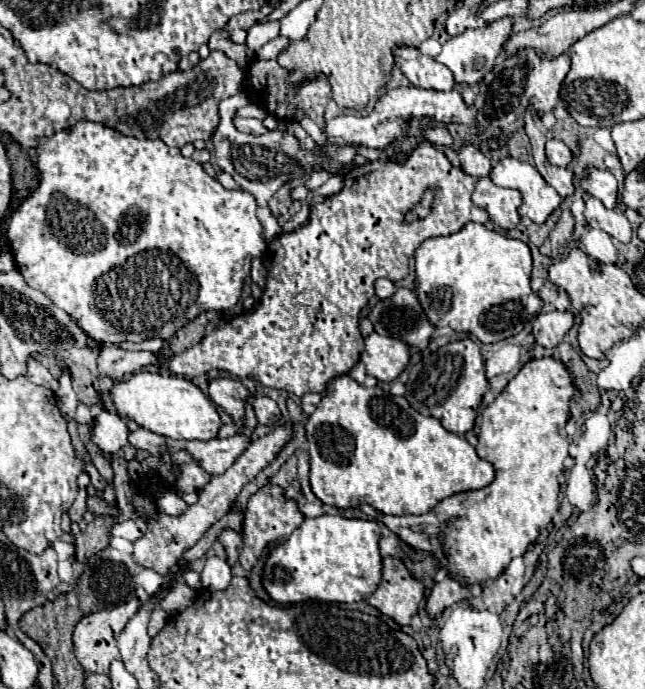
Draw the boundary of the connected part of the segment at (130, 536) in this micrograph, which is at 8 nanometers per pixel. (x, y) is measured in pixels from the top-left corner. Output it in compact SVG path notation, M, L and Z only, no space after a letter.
M141 518L127 520L127 522L113 526L113 536L121 536L129 542L137 542L143 534L145 534L145 520L141 520Z

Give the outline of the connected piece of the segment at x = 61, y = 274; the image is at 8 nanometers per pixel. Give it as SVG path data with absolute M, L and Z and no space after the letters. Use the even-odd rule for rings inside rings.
M75 124L75 128L57 132L55 136L41 140L37 148L37 168L41 172L39 186L9 218L7 238L11 240L15 262L23 272L27 284L31 288L45 292L59 308L71 314L93 340L101 340L107 344L125 340L141 342L149 338L167 340L165 334L181 330L201 312L233 310L241 298L241 290L245 278L251 272L253 258L259 258L267 248L267 242L263 238L263 226L257 218L257 202L253 200L253 196L249 196L249 192L243 190L225 190L215 178L211 178L203 170L199 162L195 162L193 158L185 158L179 148L171 148L161 140L133 140L121 136L119 132L113 132L111 128L101 128L101 124ZM165 268L171 274L167 290L165 290Z

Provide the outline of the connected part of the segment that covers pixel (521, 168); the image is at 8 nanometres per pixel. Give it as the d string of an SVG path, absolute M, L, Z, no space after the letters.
M503 158L493 166L489 178L497 186L519 190L523 198L519 214L531 218L535 224L543 224L547 216L561 204L561 196L527 162Z

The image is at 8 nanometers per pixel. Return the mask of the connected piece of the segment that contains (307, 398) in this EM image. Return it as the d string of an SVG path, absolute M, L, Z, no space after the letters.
M322 392L321 394L307 393L301 398L301 406L307 414L310 415L315 411L317 404L324 394L325 392Z

